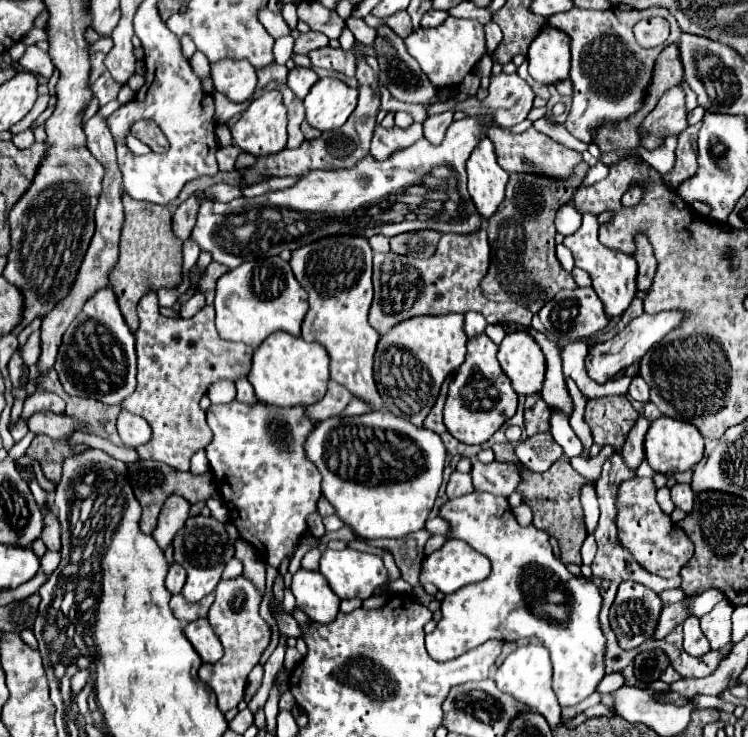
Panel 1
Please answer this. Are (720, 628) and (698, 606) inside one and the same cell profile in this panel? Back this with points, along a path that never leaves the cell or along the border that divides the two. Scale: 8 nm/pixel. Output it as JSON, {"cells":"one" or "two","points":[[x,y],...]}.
{"cells":"two","points":[[700,618],[704,614],[711,612],[718,602],[726,599]]}

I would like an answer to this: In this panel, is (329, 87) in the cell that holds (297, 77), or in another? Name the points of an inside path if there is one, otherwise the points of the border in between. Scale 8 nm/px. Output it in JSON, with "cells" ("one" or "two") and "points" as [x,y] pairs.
{"cells":"two","points":[[303,99],[308,95],[308,92],[310,92],[312,86],[314,86],[314,84],[316,84],[316,82],[319,80],[319,77]]}

